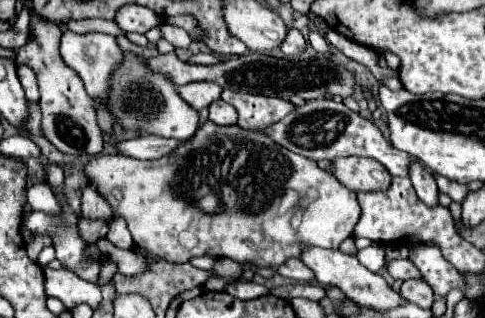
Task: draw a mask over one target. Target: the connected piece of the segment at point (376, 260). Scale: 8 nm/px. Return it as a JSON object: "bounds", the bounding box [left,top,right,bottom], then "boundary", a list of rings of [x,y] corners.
{"bounds":[358,243,384,271],"boundary":[[[372,243],[370,247],[358,251],[360,263],[370,269],[370,271],[380,271],[384,267],[384,245],[382,243]]]}

